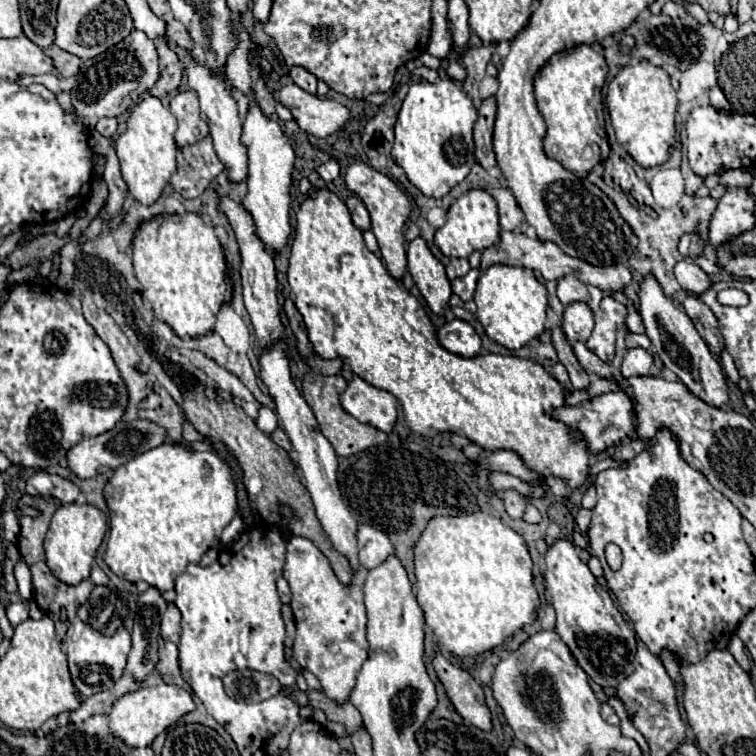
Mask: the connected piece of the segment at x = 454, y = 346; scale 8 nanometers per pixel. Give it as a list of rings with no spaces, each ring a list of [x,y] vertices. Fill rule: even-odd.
[[[458,318],[446,322],[438,330],[438,340],[448,352],[464,356],[464,358],[478,356],[480,346],[482,346],[482,342],[480,342],[478,334],[474,332],[472,324],[464,322],[464,320],[458,320]]]

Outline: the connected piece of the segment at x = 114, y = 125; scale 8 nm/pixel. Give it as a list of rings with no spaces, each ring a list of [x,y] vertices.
[[[102,118],[98,124],[96,124],[96,132],[100,132],[104,138],[112,138],[118,130],[118,120],[116,118]]]

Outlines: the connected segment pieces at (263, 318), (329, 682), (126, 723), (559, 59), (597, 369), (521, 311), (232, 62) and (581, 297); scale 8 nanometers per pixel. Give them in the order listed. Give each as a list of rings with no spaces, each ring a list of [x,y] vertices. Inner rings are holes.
[[[220,196],[218,200],[218,210],[228,218],[234,234],[236,234],[236,242],[240,248],[240,256],[242,256],[242,266],[240,266],[240,274],[242,274],[242,286],[244,286],[244,304],[246,310],[252,318],[252,326],[258,338],[258,344],[264,348],[268,344],[272,344],[274,340],[282,338],[282,322],[278,316],[278,302],[276,302],[276,270],[274,270],[274,260],[272,256],[266,252],[264,242],[256,236],[256,224],[252,224],[252,216],[250,212],[242,206],[242,202],[232,200],[230,196]]]
[[[300,536],[288,540],[284,578],[292,590],[290,606],[296,622],[294,660],[320,680],[322,692],[334,704],[346,704],[370,648],[366,640],[364,594],[356,584],[342,584],[332,572],[328,558]]]
[[[158,682],[154,686],[150,684],[116,700],[110,712],[110,730],[112,734],[120,736],[128,746],[136,746],[136,748],[150,746],[158,734],[162,734],[166,728],[176,724],[182,716],[186,716],[194,708],[196,704],[192,700],[192,694],[186,692],[184,688],[166,682]]]
[[[580,44],[554,54],[534,80],[534,94],[538,110],[546,122],[544,152],[548,158],[558,160],[566,170],[584,176],[600,162],[600,144],[606,140],[602,86],[608,66],[602,54],[590,46]]]
[[[578,340],[572,342],[572,350],[588,374],[596,374],[596,376],[604,376],[604,378],[610,378],[616,374],[616,370],[610,364],[602,362],[594,352],[590,352],[584,342],[578,342]]]
[[[494,264],[486,268],[478,280],[474,302],[478,306],[476,316],[484,326],[490,340],[508,350],[522,348],[528,340],[538,338],[546,326],[546,288],[536,280],[534,272],[520,266]]]
[[[246,32],[238,34],[238,46],[236,50],[228,56],[226,62],[226,78],[228,82],[242,90],[248,92],[252,86],[252,78],[250,78],[250,64],[248,64],[248,48],[250,48],[250,36]]]
[[[564,276],[558,280],[558,298],[566,306],[570,302],[586,302],[594,312],[604,298],[604,292],[596,286],[576,280],[576,276]]]

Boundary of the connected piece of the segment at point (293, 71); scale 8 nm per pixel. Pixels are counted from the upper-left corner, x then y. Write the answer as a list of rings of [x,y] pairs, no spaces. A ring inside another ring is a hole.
[[[294,66],[294,68],[290,68],[290,78],[294,80],[296,86],[304,88],[306,92],[316,94],[316,82],[318,82],[318,80],[316,80],[308,70],[304,70],[304,68],[300,68],[300,66]]]

